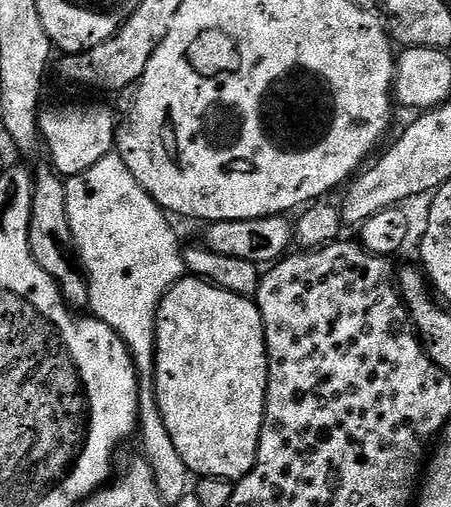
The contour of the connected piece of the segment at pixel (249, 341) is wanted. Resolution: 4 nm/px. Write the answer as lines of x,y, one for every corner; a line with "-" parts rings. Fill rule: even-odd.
184,275
182,280
175,283
163,296
161,306
157,310
155,319
155,397
157,406
161,410
161,418
165,418
165,430
169,430
169,438
173,438
173,446
177,446
177,454
189,466
189,470
196,477
216,476
222,480
238,482
248,476
253,470
259,439
263,429
263,415
267,401
267,343
263,333
263,315
259,313
259,305
254,299
238,296
229,290
219,288
207,280
200,280
197,276

